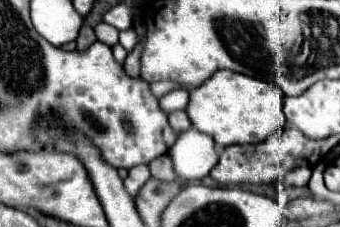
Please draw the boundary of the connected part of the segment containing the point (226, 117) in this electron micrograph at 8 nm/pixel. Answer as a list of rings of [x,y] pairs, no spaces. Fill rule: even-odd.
[[[217,70],[205,84],[191,90],[187,114],[193,128],[209,134],[217,146],[255,144],[285,126],[283,92],[273,82],[257,80],[233,70]]]

